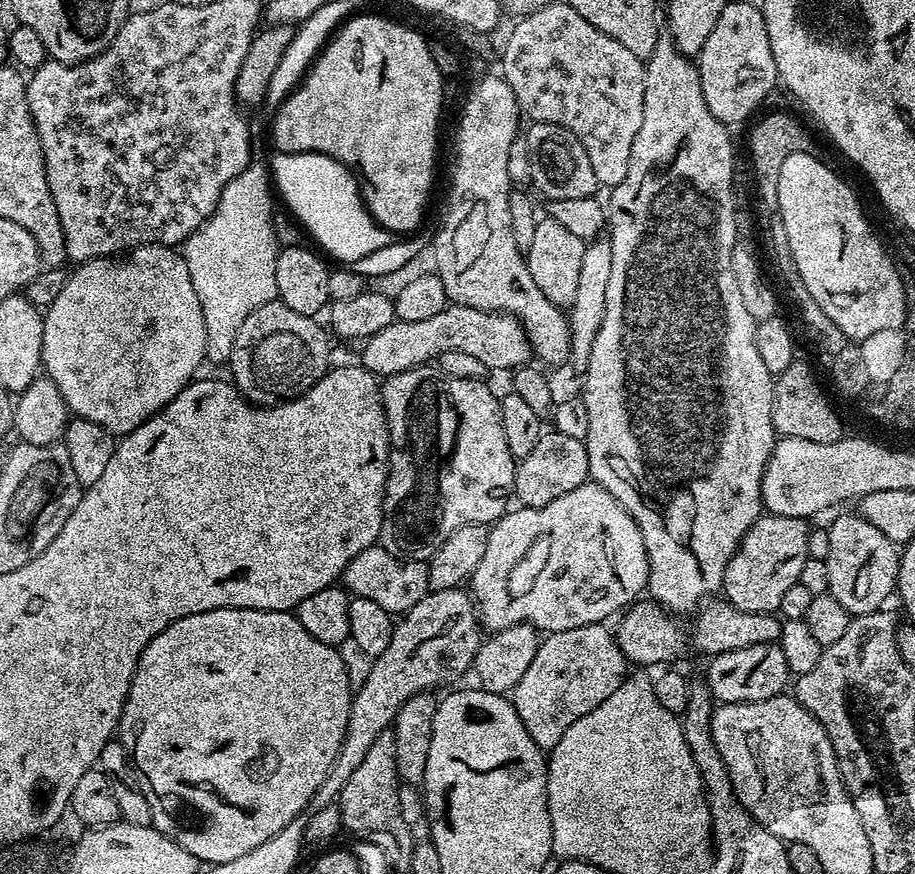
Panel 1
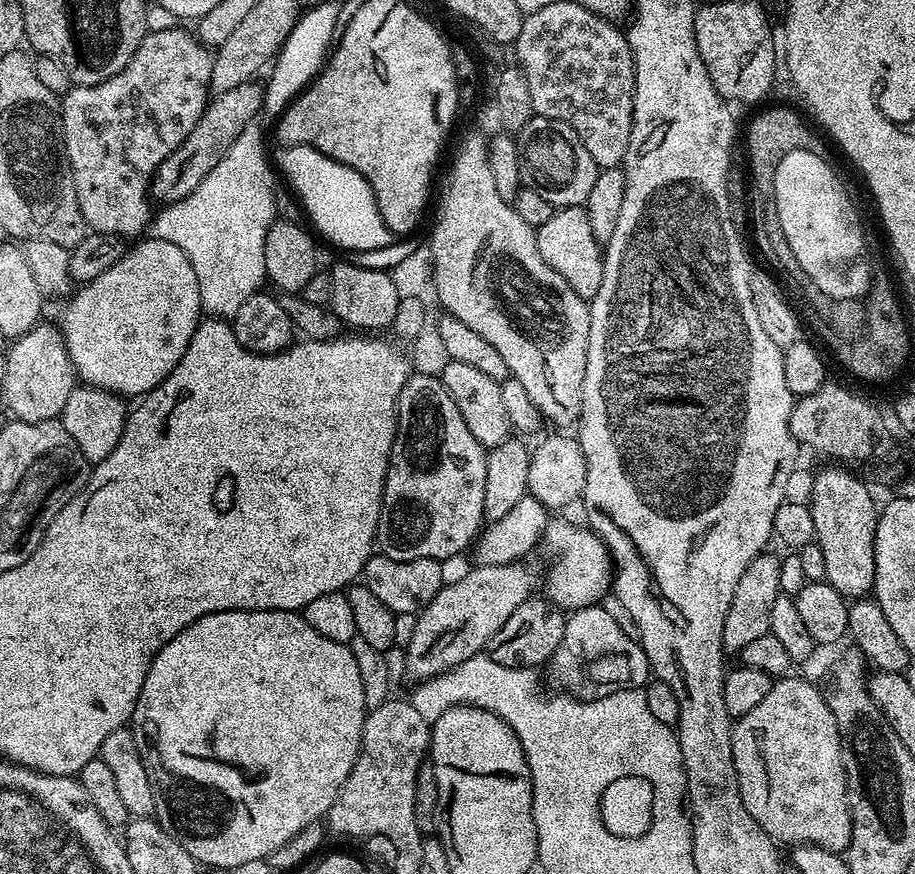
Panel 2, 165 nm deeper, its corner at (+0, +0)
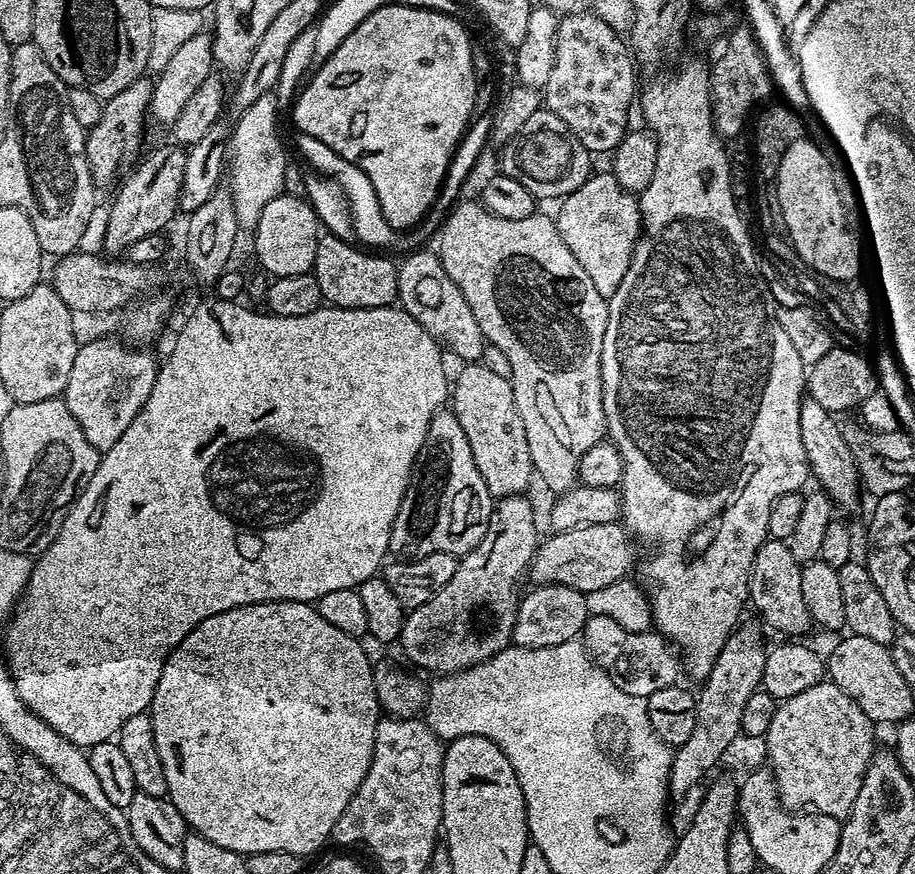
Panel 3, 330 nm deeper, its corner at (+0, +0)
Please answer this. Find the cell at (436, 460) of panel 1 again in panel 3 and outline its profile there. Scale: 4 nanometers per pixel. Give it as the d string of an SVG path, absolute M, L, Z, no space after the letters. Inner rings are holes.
M441 410L434 414L434 418L430 418L430 426L426 430L426 438L422 442L422 446L416 455L416 461L412 467L412 477L408 480L408 489L404 495L402 506L396 515L396 521L392 527L390 534L389 549L393 553L397 552L400 558L419 558L429 556L430 554L450 554L457 558L464 553L474 550L474 546L478 546L478 542L482 542L482 534L486 534L488 529L488 519L492 517L492 509L494 507L494 497L492 491L486 486L486 482L482 478L482 474L478 470L478 466L474 462L474 454L470 454L470 442L466 442L466 433L462 431L462 426L458 426L458 418L451 410Z

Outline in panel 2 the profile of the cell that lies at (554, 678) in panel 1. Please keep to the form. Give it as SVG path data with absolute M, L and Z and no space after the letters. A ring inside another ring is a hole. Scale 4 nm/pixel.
M604 606L577 608L565 619L562 642L554 650L550 661L552 676L556 679L557 689L569 696L578 696L582 700L597 700L606 694L621 692L626 687L644 688L650 679L650 669L646 654L639 643L631 641L622 630L615 615L608 613Z

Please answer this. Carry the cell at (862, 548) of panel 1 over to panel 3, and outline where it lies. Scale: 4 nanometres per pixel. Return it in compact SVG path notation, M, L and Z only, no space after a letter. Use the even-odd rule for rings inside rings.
M807 398L801 399L800 437L811 479L820 483L817 484L819 491L823 492L837 509L852 508L860 500L862 477L858 471L857 461L848 451L839 429L836 430L836 424L832 420L835 420L833 413L822 410L818 402Z

